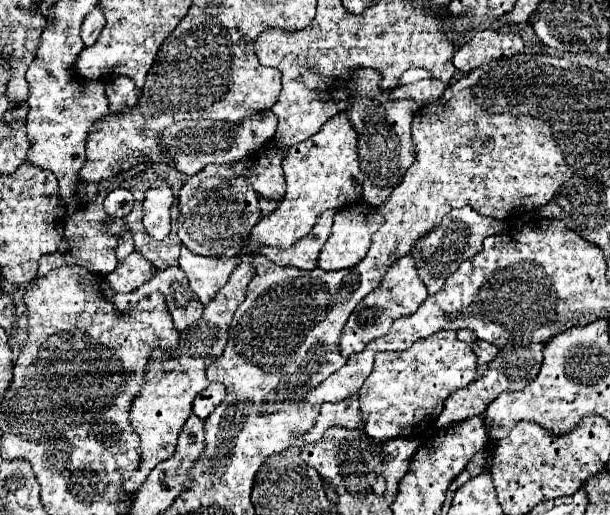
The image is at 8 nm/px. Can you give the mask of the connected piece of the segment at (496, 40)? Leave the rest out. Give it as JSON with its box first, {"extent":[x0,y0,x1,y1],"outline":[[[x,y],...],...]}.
{"extent":[452,29,522,73],"outline":[[[500,29],[476,31],[468,43],[464,43],[460,49],[456,49],[452,63],[458,71],[468,73],[494,59],[516,53],[518,49],[522,49],[522,47],[518,47],[518,41],[522,41],[522,37],[518,33],[506,33]]]}

